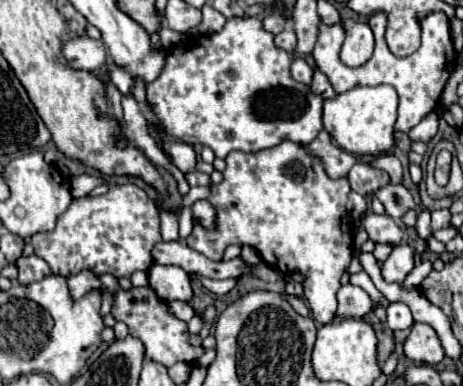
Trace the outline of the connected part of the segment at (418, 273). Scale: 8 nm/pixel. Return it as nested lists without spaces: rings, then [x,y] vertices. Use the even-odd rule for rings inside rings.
[[[422,261],[418,267],[414,267],[408,275],[406,275],[406,279],[400,283],[404,289],[418,289],[420,287],[420,283],[428,277],[428,273],[432,271],[432,263],[430,261]]]

